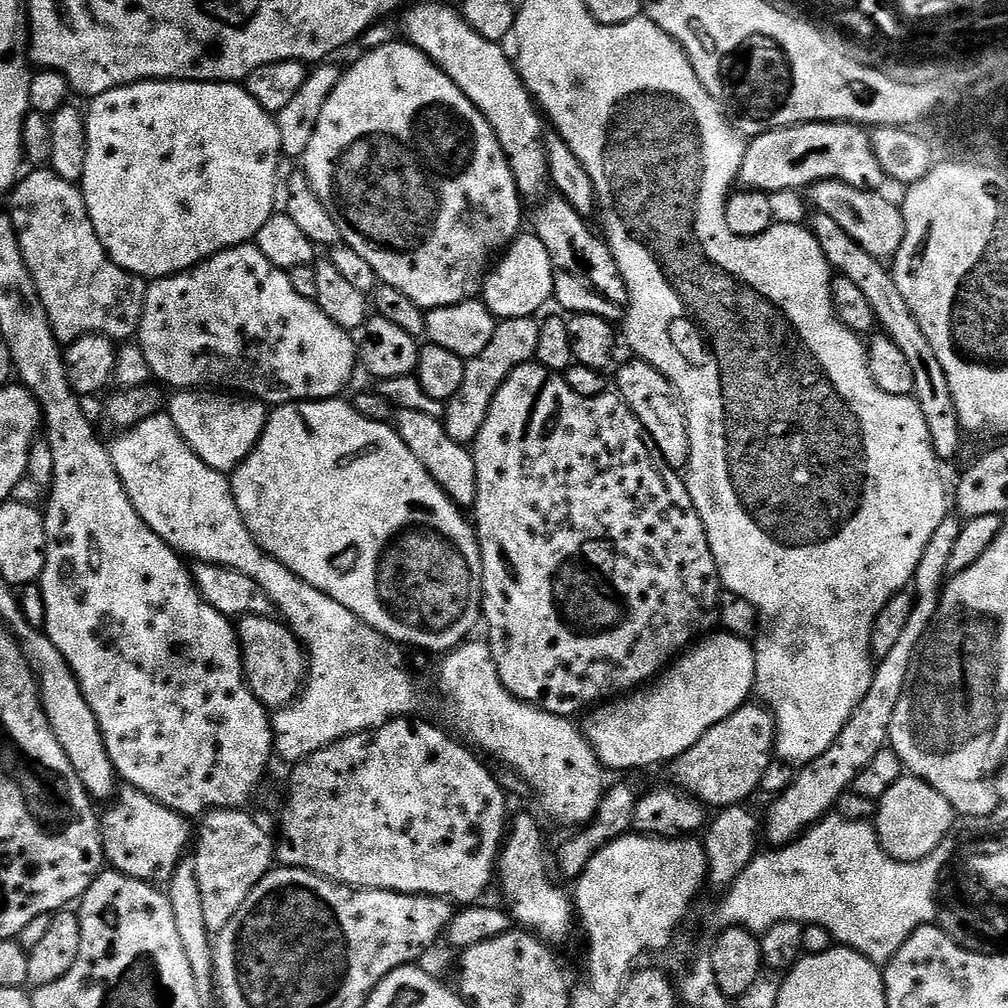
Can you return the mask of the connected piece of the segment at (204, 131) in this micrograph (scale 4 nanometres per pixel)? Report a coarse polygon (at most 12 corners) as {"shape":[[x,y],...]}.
{"shape":[[236,82],[91,97],[82,206],[174,276],[278,208],[273,113]]}

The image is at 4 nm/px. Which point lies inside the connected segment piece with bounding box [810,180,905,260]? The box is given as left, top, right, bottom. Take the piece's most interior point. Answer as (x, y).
(878, 225)

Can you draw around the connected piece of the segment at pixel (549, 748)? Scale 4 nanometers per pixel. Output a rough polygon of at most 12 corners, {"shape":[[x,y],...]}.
{"shape":[[490,646],[443,657],[453,722],[540,795],[590,824],[606,772],[569,717],[510,694]]}

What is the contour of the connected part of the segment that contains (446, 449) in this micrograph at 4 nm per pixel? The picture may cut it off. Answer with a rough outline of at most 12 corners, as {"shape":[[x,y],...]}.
{"shape":[[395,413],[410,454],[462,510],[478,494],[471,451],[446,434],[444,421]]}

